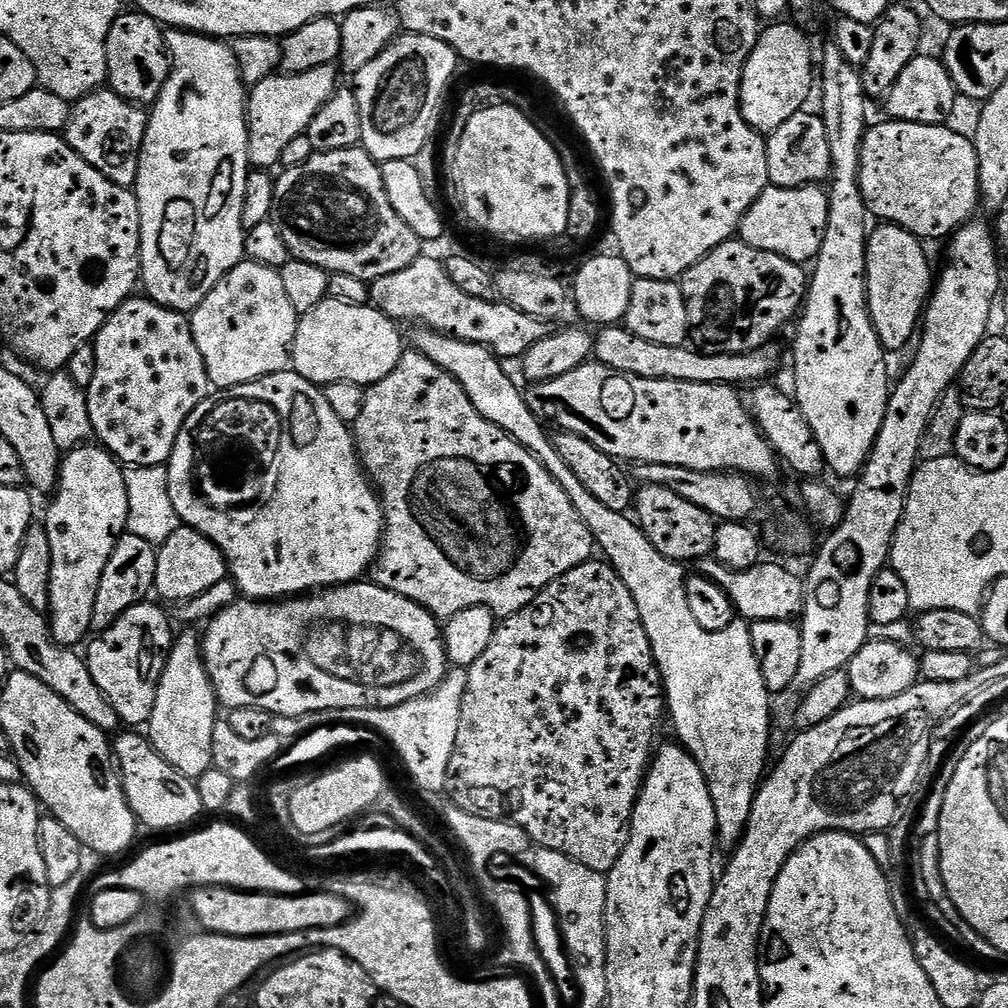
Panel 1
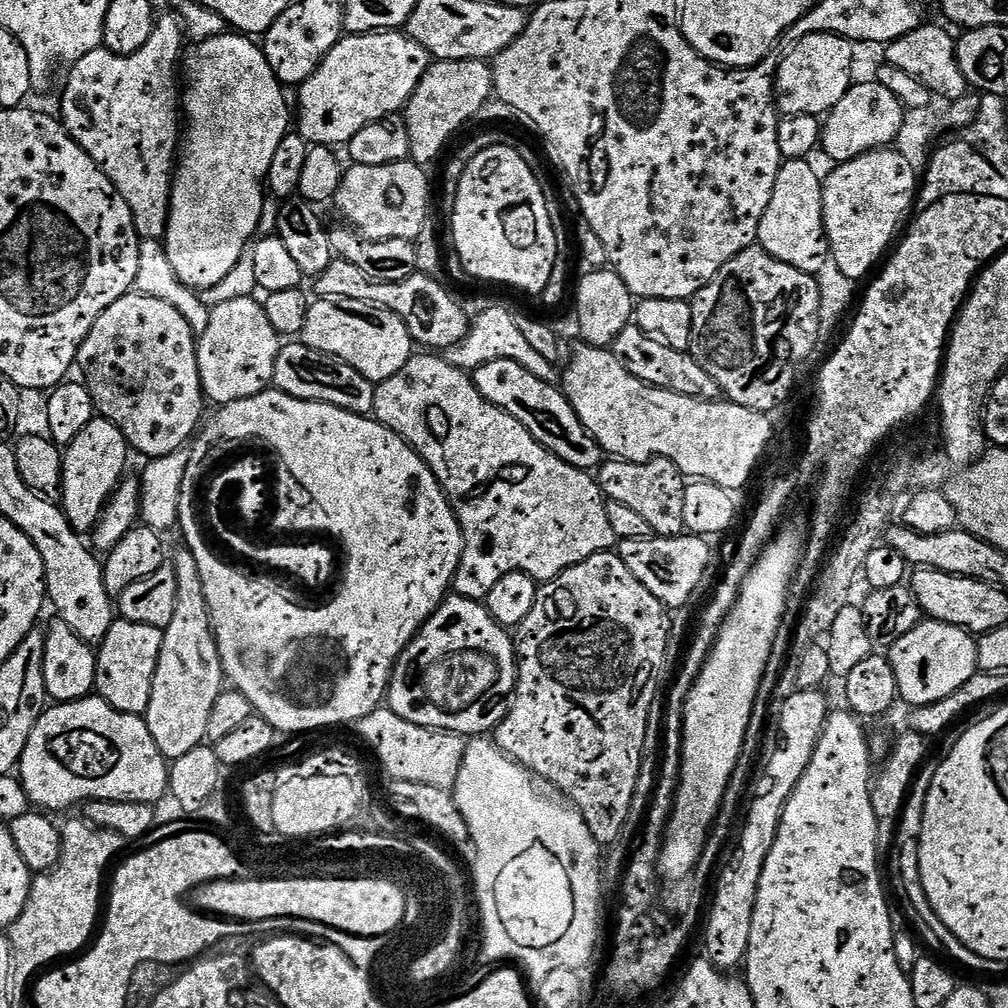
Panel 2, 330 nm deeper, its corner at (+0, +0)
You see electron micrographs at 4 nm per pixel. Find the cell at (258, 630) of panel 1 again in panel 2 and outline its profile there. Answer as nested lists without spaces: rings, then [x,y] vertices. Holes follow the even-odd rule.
[[[455,594],[449,595],[438,606],[438,610],[421,628],[418,634],[402,650],[402,654],[396,659],[396,664],[392,668],[392,676],[388,680],[388,691],[386,693],[386,707],[393,711],[400,718],[413,723],[414,726],[424,728],[439,729],[446,733],[455,733],[463,738],[480,738],[491,733],[506,718],[508,709],[516,690],[516,646],[514,636],[509,629],[503,628],[492,615],[488,613],[487,607],[481,601],[462,598]]]

